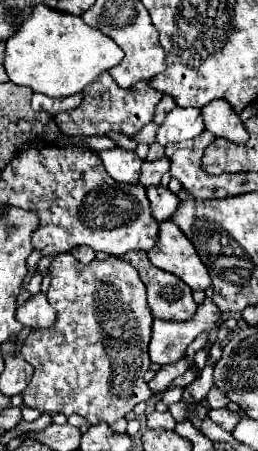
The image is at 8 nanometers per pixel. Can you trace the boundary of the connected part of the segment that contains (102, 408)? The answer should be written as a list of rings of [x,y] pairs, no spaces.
[[[69,252],[55,256],[49,266],[51,270],[51,286],[47,290],[49,304],[57,310],[57,320],[53,328],[35,330],[23,342],[21,354],[33,366],[33,378],[27,388],[21,392],[23,404],[35,408],[45,414],[79,414],[89,424],[97,422],[115,422],[123,418],[127,412],[135,408],[139,402],[147,402],[153,392],[143,380],[143,374],[149,370],[149,340],[151,340],[151,324],[153,316],[147,306],[145,284],[141,282],[137,270],[117,258],[109,256],[107,260],[93,260],[89,264],[81,264]]]

